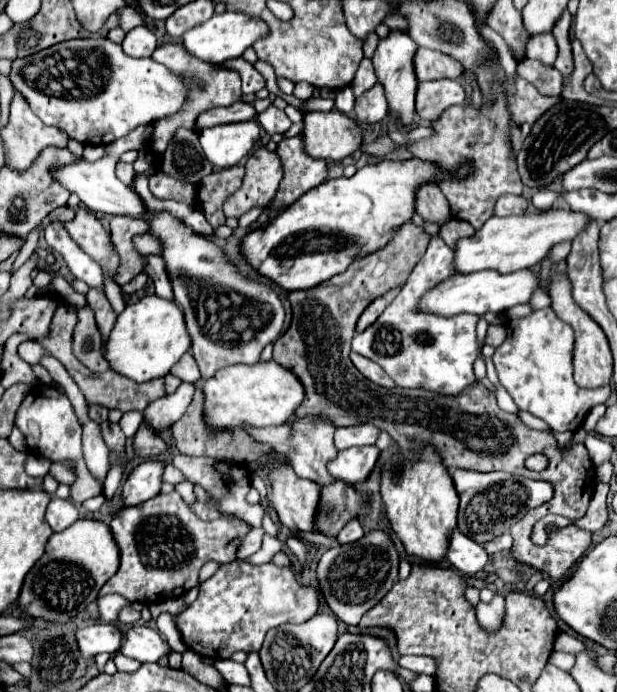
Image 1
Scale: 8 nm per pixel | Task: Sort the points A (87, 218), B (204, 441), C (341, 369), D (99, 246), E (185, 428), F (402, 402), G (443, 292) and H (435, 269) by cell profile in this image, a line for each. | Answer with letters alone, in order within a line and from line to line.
A D
B E
C F
G
H

